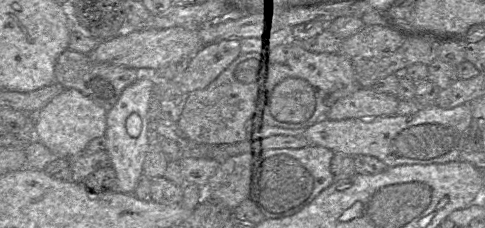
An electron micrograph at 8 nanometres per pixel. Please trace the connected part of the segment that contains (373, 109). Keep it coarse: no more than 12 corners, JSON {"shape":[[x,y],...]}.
{"shape":[[361,87],[330,120],[396,115],[396,96]]}

